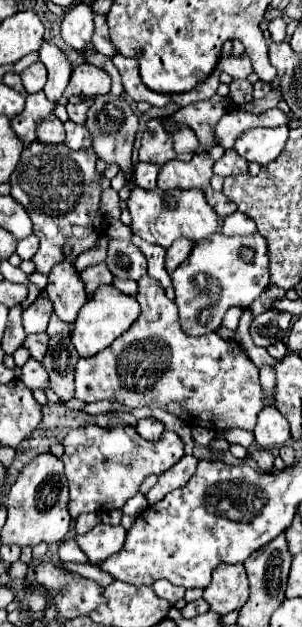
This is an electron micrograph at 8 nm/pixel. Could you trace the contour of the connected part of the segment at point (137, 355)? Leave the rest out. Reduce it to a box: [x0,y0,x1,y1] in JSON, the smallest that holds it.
[75,276,265,430]

